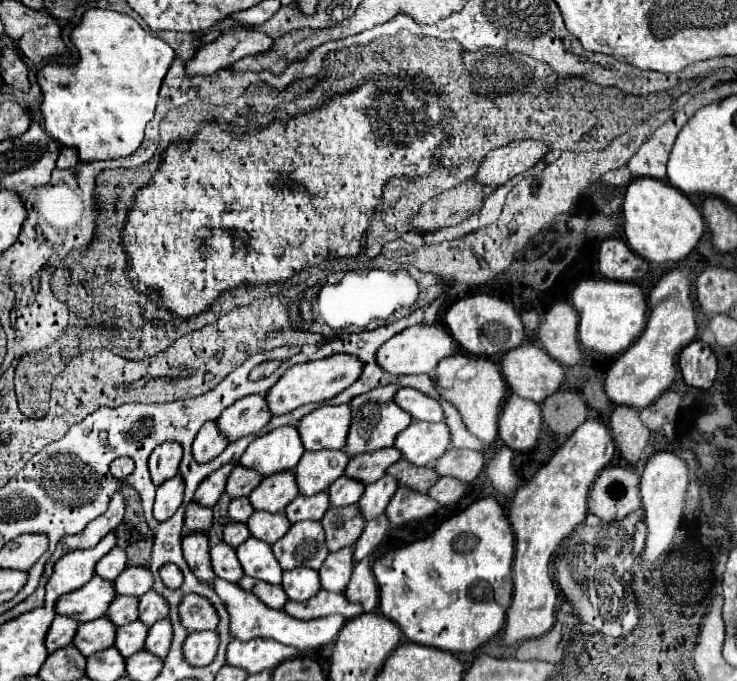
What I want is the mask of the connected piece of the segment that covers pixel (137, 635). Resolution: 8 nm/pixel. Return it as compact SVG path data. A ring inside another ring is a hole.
M134 620L116 632L116 648L124 654L124 658L130 658L134 652L144 648L144 640L148 636L148 626L140 620Z

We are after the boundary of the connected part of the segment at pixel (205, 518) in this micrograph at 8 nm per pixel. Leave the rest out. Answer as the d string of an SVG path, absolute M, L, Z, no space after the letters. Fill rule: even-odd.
M190 502L186 506L186 518L184 518L184 536L192 532L206 532L212 526L212 508L202 506L198 502Z

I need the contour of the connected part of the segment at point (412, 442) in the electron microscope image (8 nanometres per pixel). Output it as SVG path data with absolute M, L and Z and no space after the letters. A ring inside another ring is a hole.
M414 420L402 434L398 434L394 446L402 450L402 456L416 466L432 466L450 446L450 428L446 422L418 422Z

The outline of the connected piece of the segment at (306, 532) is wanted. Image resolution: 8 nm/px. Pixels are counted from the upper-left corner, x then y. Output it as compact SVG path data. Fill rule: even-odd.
M314 520L296 522L276 544L272 544L272 550L282 570L292 570L298 566L318 570L328 556L324 528Z

